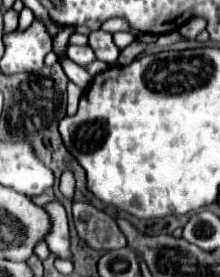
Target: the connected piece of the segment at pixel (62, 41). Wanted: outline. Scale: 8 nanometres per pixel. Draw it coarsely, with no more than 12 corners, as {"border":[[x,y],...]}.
{"border":[[59,27],[53,35],[53,53],[67,57],[69,37],[75,33],[71,27]]}

